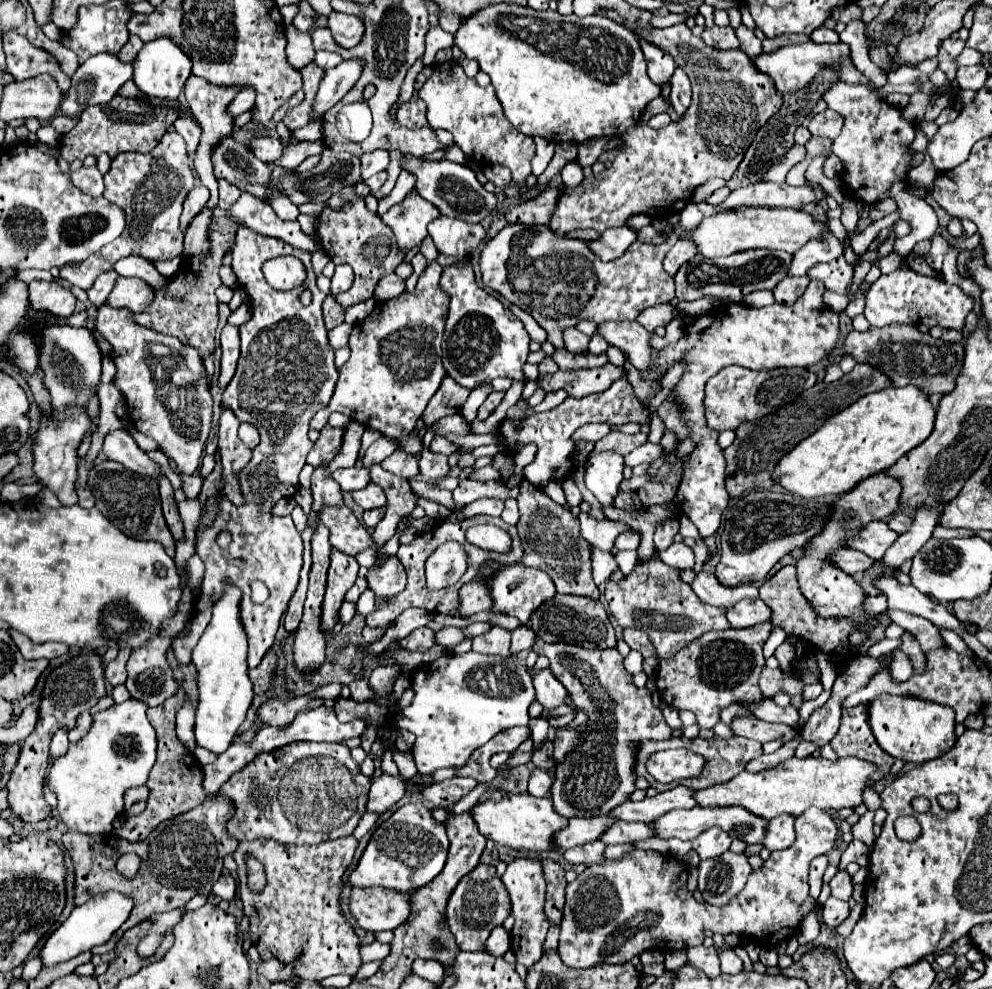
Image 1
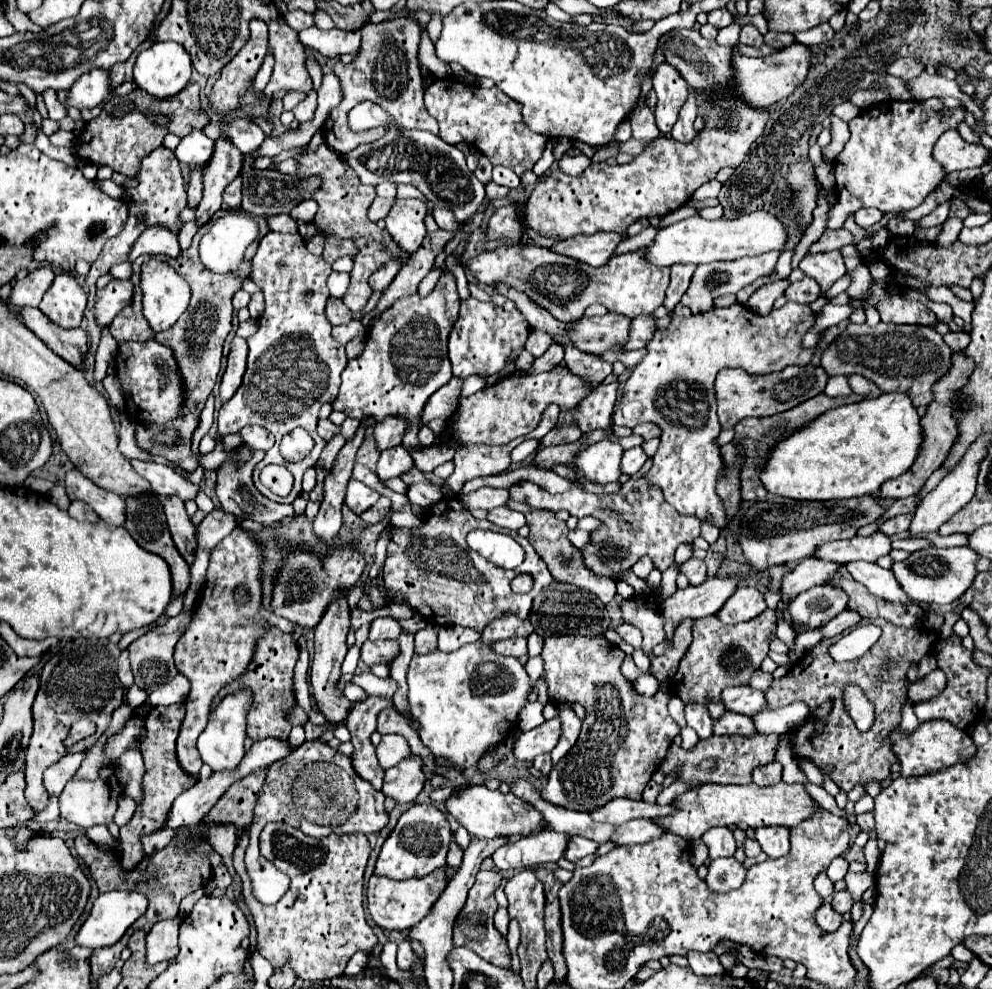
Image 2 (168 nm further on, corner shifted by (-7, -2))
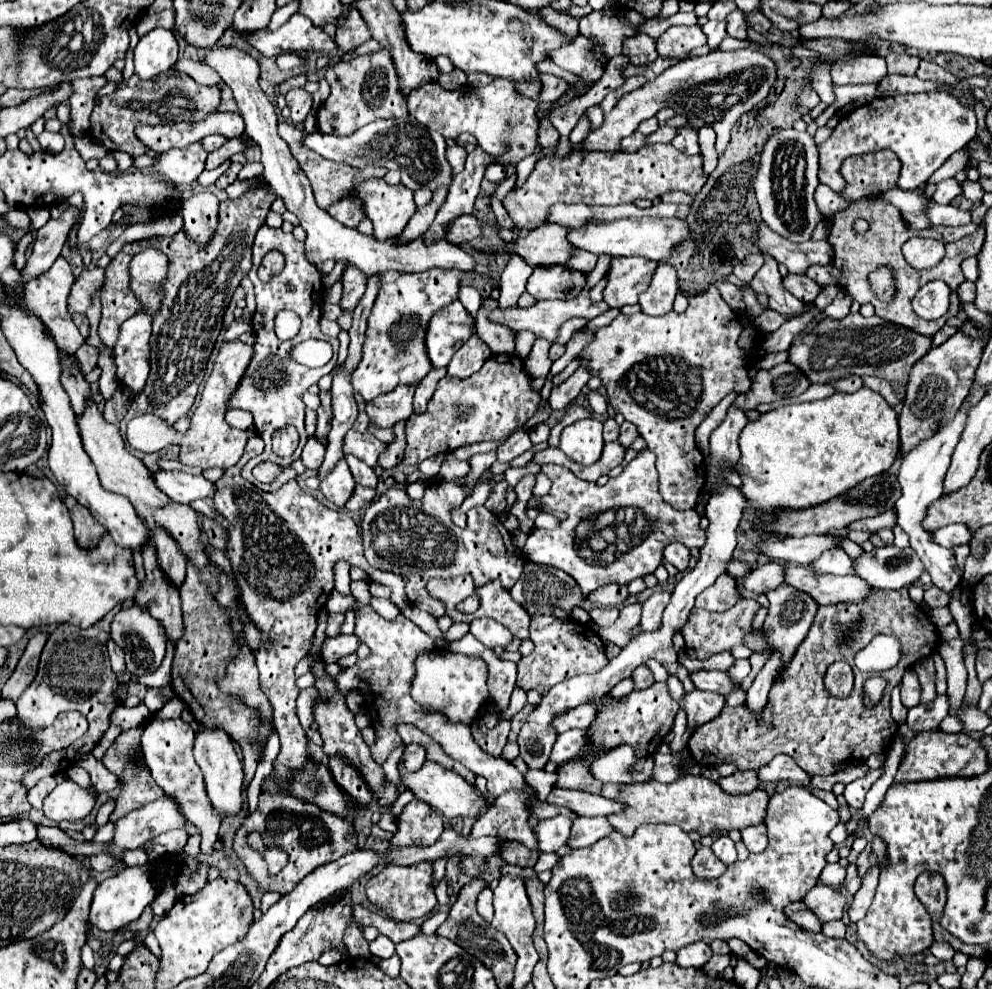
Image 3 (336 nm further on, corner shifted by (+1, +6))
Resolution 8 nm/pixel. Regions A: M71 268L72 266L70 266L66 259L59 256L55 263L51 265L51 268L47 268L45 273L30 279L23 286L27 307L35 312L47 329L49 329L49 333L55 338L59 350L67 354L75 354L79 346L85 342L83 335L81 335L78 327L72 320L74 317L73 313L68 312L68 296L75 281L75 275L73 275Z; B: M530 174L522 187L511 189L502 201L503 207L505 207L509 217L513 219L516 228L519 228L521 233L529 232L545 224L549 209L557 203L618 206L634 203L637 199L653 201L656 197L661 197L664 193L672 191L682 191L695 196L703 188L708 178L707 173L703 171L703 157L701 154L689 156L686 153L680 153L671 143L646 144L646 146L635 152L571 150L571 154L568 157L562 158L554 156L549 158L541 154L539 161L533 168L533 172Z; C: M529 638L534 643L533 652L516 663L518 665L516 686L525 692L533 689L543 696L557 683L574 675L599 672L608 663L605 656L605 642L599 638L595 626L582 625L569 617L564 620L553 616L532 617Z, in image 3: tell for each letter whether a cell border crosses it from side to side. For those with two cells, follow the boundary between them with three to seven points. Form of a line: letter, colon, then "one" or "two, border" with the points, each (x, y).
A: one
B: one
C: one

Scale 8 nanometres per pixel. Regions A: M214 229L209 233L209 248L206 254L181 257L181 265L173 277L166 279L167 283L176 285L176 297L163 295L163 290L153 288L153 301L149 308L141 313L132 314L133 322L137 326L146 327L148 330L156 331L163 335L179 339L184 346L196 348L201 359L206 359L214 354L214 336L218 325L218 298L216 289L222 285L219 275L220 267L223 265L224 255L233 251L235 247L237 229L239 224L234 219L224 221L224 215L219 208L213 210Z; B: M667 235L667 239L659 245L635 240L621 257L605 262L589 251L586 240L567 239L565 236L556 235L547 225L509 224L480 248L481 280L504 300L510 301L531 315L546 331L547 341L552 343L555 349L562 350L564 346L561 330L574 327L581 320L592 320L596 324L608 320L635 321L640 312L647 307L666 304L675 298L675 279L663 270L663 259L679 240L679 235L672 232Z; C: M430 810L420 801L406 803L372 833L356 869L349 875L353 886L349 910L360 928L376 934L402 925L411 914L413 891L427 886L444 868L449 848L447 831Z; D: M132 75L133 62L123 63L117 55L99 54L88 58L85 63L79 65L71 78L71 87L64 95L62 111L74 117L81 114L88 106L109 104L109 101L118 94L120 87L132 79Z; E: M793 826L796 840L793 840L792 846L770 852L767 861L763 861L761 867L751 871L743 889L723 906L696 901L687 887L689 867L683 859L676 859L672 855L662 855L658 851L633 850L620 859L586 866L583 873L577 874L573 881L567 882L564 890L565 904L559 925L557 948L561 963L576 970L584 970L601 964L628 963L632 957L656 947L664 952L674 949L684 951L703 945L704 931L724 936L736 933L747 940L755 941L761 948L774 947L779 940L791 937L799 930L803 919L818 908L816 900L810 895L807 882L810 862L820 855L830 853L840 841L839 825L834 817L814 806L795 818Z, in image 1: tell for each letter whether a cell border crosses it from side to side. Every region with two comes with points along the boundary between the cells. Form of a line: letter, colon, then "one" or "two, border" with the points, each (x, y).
A: one
B: one
C: two, border (353, 887), (379, 885), (394, 890), (412, 891)
D: one
E: one

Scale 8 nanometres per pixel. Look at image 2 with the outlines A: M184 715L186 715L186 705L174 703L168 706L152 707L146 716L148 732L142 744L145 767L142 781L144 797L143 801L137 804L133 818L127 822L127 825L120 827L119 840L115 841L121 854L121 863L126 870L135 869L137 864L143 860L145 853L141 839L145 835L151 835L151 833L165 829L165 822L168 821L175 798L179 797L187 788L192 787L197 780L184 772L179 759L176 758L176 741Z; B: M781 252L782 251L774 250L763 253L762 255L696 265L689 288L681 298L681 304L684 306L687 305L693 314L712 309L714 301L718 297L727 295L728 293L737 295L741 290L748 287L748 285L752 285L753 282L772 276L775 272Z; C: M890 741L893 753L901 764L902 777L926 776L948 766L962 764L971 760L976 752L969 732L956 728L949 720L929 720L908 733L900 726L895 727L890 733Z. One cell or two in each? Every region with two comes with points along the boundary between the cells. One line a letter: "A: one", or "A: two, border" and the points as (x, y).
A: one
B: one
C: one

